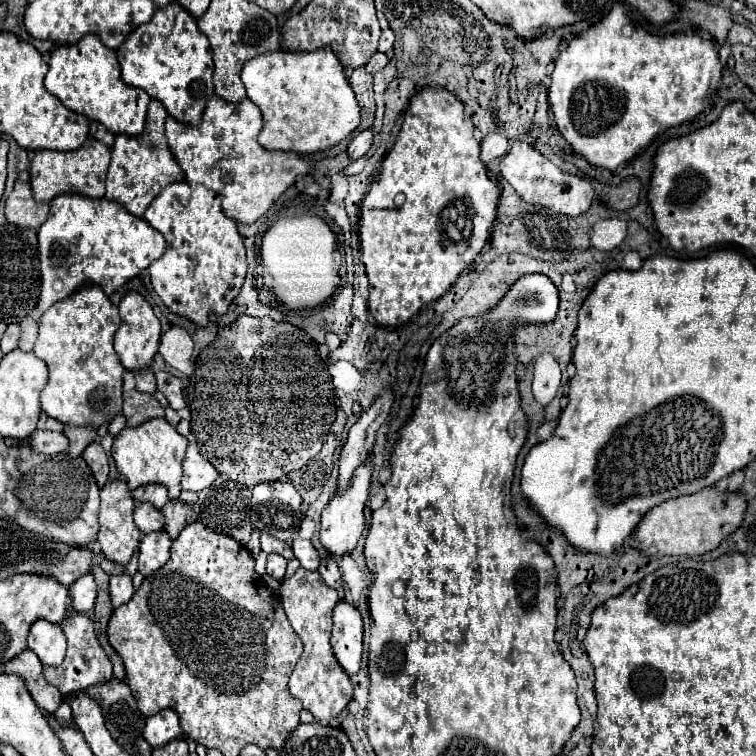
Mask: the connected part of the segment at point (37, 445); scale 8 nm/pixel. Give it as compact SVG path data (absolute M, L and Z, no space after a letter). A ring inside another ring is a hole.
M33 431L31 435L31 447L39 453L55 455L55 453L65 453L69 449L69 439L63 433L55 431Z

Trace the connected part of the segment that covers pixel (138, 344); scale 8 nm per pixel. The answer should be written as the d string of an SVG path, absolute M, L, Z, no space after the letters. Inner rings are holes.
M129 291L121 303L119 303L119 315L121 315L121 325L115 333L115 351L127 371L139 371L151 365L157 347L159 347L159 335L161 335L161 325L159 319L155 317L151 305L137 293Z

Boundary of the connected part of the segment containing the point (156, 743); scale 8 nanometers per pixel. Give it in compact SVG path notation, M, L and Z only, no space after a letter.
M163 709L147 717L143 737L155 749L155 747L163 747L173 739L185 739L187 735L179 725L179 715L173 709Z

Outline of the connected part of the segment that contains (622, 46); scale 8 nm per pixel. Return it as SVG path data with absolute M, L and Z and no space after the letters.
M615 3L613 9L609 11L609 15L607 15L601 23L589 27L583 35L579 35L577 39L573 39L573 41L559 53L559 57L557 57L557 61L555 61L555 69L553 69L553 73L551 73L551 85L549 85L549 101L551 101L551 107L553 107L557 131L559 131L559 133L563 135L563 139L565 139L581 157L585 157L591 165L595 165L595 167L605 167L605 169L609 169L609 171L617 171L617 169L625 167L625 165L637 155L637 151L639 151L641 147L647 147L647 145L653 141L655 135L663 133L665 129L679 127L681 123L695 119L695 117L705 109L711 91L717 91L717 87L719 87L719 83L721 83L721 71L723 71L723 65L721 65L719 55L717 55L717 51L715 51L715 47L713 47L711 41L701 39L699 35L685 35L685 33L679 33L679 35L651 35L651 33L647 33L645 29L635 27L635 25L627 19L625 9L623 9L619 3Z

